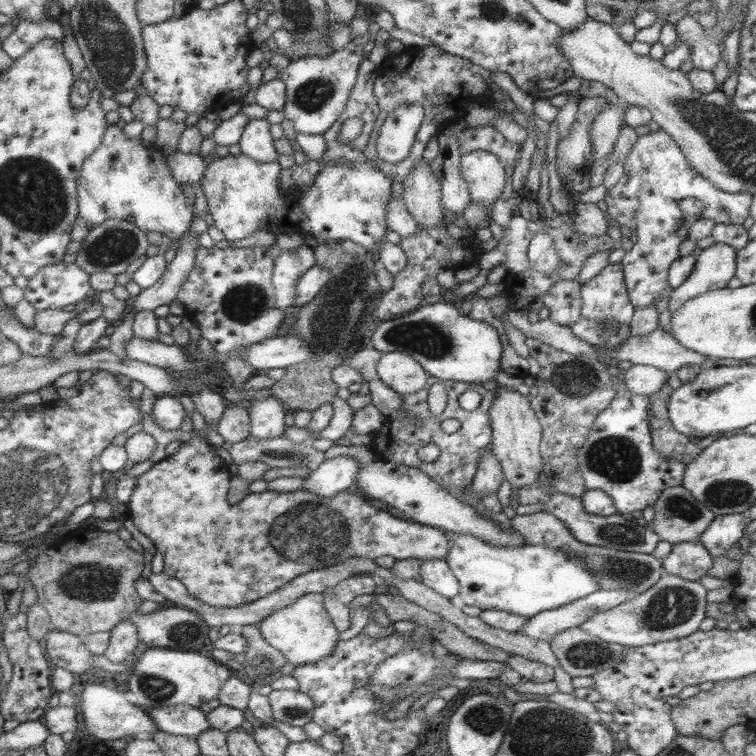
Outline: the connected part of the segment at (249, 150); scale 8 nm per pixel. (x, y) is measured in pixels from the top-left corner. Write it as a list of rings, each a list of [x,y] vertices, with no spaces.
[[[248,118],[238,142],[241,154],[259,163],[277,160],[278,152],[273,147],[269,125],[266,118]]]

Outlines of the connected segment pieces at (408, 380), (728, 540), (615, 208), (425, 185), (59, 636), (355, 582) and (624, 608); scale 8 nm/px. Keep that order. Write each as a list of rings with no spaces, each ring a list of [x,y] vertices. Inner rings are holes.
[[[402,352],[382,353],[377,361],[377,376],[398,395],[420,391],[428,374],[411,356]]]
[[[739,512],[717,514],[707,528],[701,532],[698,542],[713,558],[725,555],[731,545],[741,538],[743,530],[750,520],[751,518],[748,518],[747,514]]]
[[[662,129],[638,136],[635,144],[627,153],[623,161],[623,174],[614,186],[606,189],[605,214],[609,215],[617,226],[631,229],[637,237],[631,250],[625,253],[621,260],[623,265],[623,279],[627,287],[630,303],[635,307],[655,306],[659,300],[669,296],[672,288],[668,285],[668,271],[670,265],[679,257],[679,244],[688,239],[688,229],[698,219],[707,219],[715,223],[741,225],[750,216],[749,208],[752,196],[747,192],[724,192],[712,186],[688,162],[678,144]],[[685,198],[695,198],[704,206],[697,214],[684,214],[679,209],[679,202]]]
[[[421,160],[411,168],[401,182],[401,200],[416,225],[434,228],[442,222],[446,212],[440,206],[440,187],[429,166],[430,162]]]
[[[50,629],[45,637],[45,656],[53,666],[74,674],[85,674],[93,668],[94,657],[81,638],[69,632]]]
[[[351,575],[338,581],[333,587],[325,588],[323,606],[337,632],[345,630],[350,624],[349,602],[363,594],[374,594],[375,583],[370,575]]]
[[[664,572],[655,584],[641,594],[607,610],[595,612],[593,616],[577,624],[577,627],[597,636],[603,642],[613,642],[626,647],[683,638],[695,632],[701,620],[705,618],[707,592],[699,581],[683,580],[679,576]]]

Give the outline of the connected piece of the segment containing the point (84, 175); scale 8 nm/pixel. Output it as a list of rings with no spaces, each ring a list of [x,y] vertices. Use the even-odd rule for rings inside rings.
[[[115,124],[108,125],[101,136],[101,144],[82,162],[76,182],[76,200],[78,216],[92,226],[97,226],[105,220],[126,220],[133,222],[144,232],[158,232],[171,241],[179,239],[192,224],[194,208],[188,207],[183,197],[180,185],[171,176],[167,163],[165,164],[165,153],[159,152],[157,147],[157,160],[153,158],[154,145],[143,146],[140,136],[127,138],[122,128]]]

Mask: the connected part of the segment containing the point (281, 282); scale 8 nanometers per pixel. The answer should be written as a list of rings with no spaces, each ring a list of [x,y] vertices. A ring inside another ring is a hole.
[[[305,244],[290,251],[280,252],[275,258],[270,279],[275,292],[275,308],[283,310],[293,304],[293,293],[298,277],[314,265],[312,247]]]

